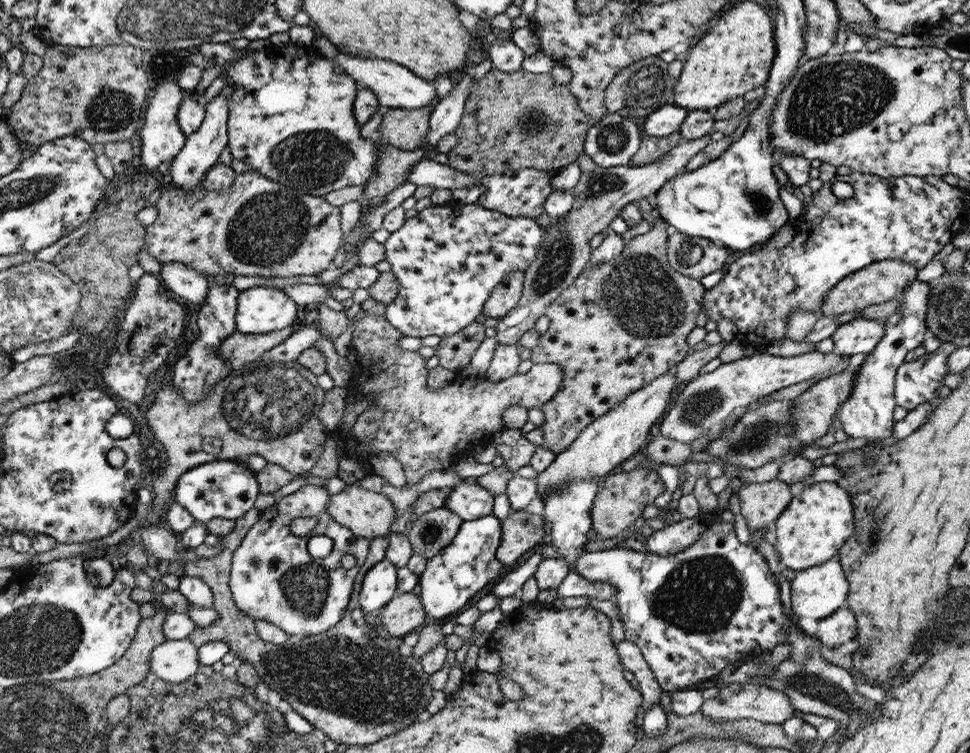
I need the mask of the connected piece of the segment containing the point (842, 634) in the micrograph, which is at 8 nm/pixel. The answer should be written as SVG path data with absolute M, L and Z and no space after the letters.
M847 606L841 607L818 623L814 637L820 639L823 648L839 646L856 637L856 623L856 614Z

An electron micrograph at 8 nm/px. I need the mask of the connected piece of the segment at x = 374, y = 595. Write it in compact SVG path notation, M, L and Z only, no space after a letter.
M387 559L372 566L360 578L364 580L358 596L362 611L382 609L399 592L397 568Z

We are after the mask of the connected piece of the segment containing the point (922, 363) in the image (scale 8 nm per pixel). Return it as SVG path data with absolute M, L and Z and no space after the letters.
M945 343L932 354L902 363L895 376L895 403L911 411L924 402L938 401L946 393L943 383L948 374L946 359L954 350L953 345Z

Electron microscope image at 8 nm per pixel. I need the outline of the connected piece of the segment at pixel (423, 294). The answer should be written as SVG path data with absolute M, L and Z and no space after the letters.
M459 202L459 205L456 204L454 208L450 208L447 205L432 205L422 210L417 216L408 219L398 230L391 233L383 244L385 246L386 260L390 262L391 271L397 276L400 283L400 290L396 298L389 305L386 305L384 317L388 319L388 322L394 328L402 331L405 336L424 337L434 334L434 336L442 338L460 332L462 328L466 328L466 326L472 324L476 320L476 316L482 314L484 303L488 300L490 293L494 292L494 287L498 286L498 283L502 282L502 279L510 271L522 269L522 272L524 272L526 267L536 260L536 253L540 251L540 245L542 245L542 239L544 239L544 228L536 220L525 217L510 217L496 210L489 210L486 207L478 206L477 203L462 205Z

